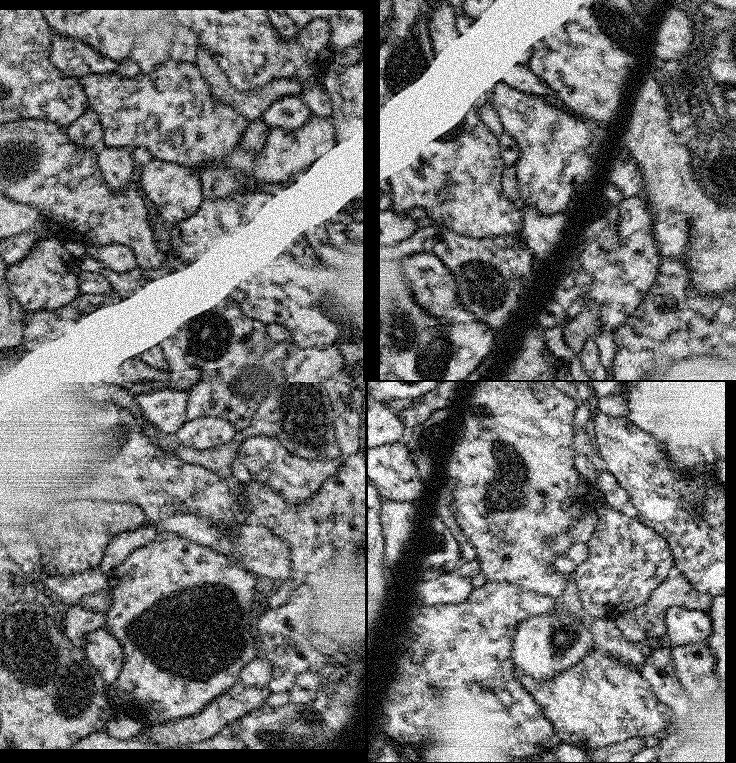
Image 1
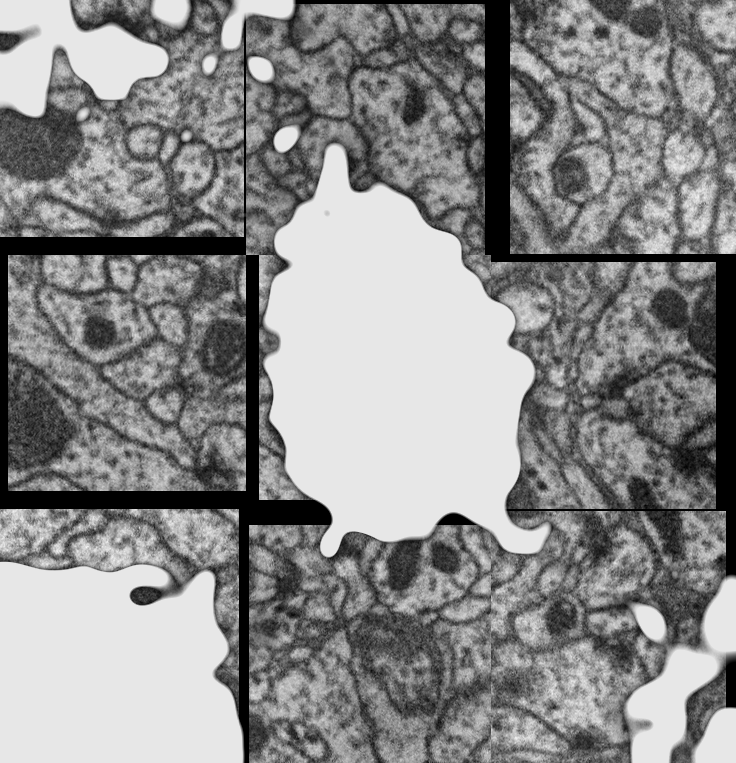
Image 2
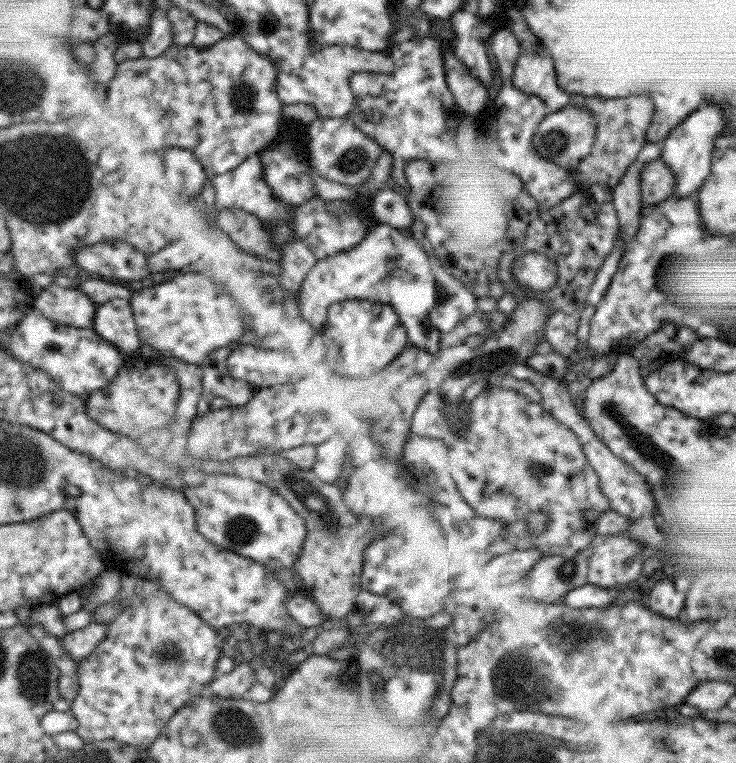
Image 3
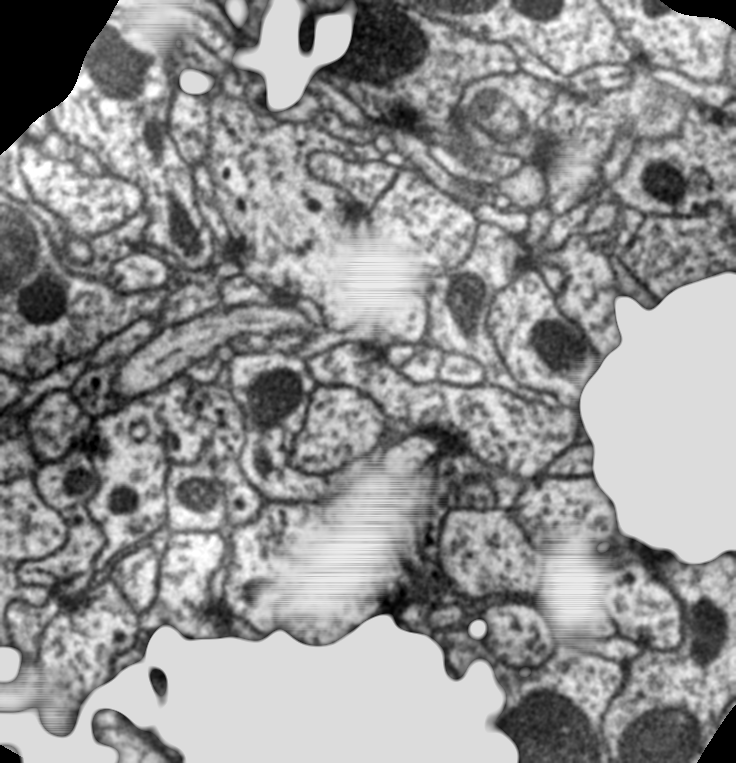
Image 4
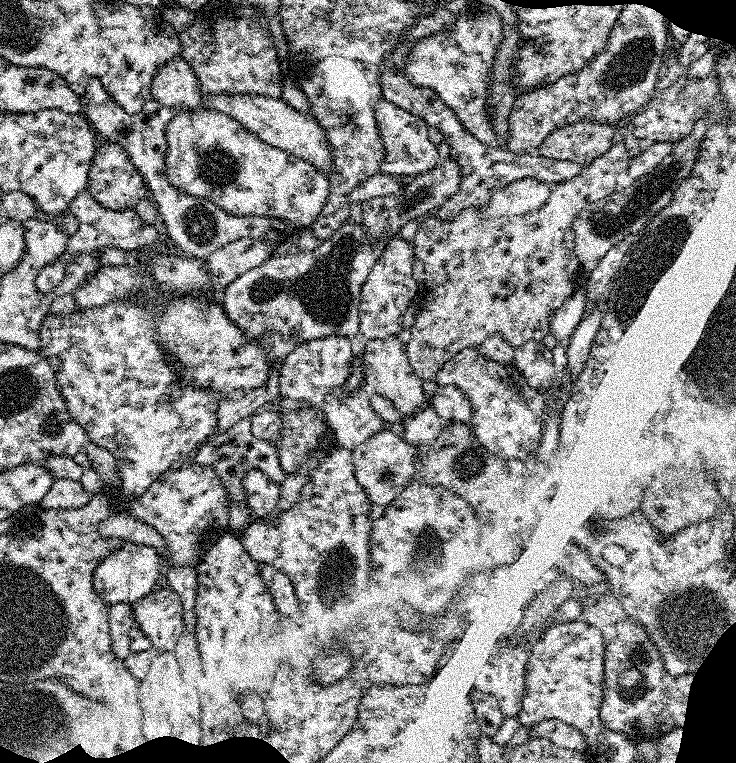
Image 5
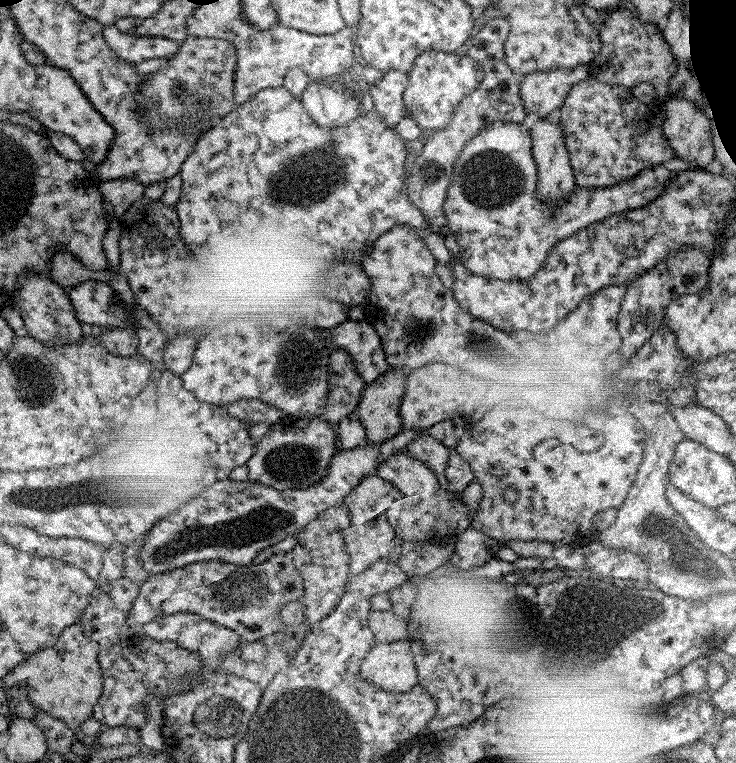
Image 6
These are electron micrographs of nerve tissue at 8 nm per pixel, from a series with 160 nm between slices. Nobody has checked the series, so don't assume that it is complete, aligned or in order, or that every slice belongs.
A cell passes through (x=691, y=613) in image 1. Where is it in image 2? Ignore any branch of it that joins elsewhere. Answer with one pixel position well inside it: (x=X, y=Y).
(x=608, y=623)

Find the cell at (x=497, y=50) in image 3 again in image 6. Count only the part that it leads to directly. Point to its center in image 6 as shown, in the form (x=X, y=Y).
(x=497, y=226)

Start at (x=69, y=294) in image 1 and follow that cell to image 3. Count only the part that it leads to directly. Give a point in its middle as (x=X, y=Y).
(x=70, y=307)

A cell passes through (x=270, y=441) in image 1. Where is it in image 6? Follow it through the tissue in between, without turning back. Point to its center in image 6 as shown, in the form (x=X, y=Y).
(x=231, y=521)

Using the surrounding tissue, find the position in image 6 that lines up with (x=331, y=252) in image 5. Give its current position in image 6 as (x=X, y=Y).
(x=459, y=318)

